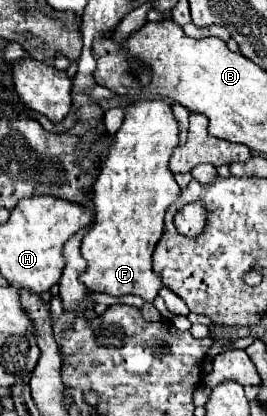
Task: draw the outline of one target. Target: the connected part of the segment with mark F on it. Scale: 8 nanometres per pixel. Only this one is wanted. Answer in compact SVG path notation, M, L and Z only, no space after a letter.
M151 99L125 107L125 121L113 135L115 143L93 185L93 229L81 243L81 255L87 261L81 279L91 293L139 295L151 303L163 287L161 277L151 269L151 255L163 233L163 215L181 191L167 167L179 143L177 135L177 121L165 101Z

